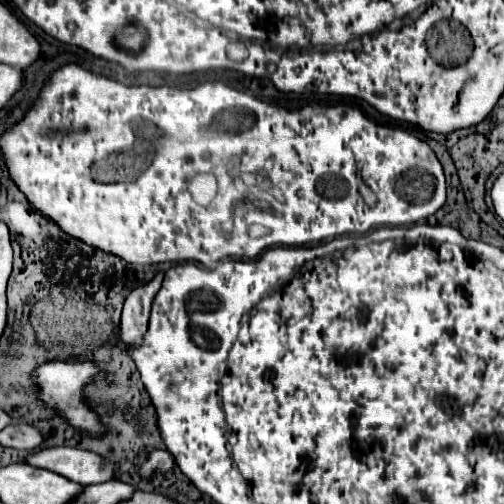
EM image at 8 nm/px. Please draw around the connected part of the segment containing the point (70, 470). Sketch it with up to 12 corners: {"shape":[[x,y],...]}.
{"shape":[[52,447],[26,463],[80,485],[114,479],[114,467],[92,451]]}

